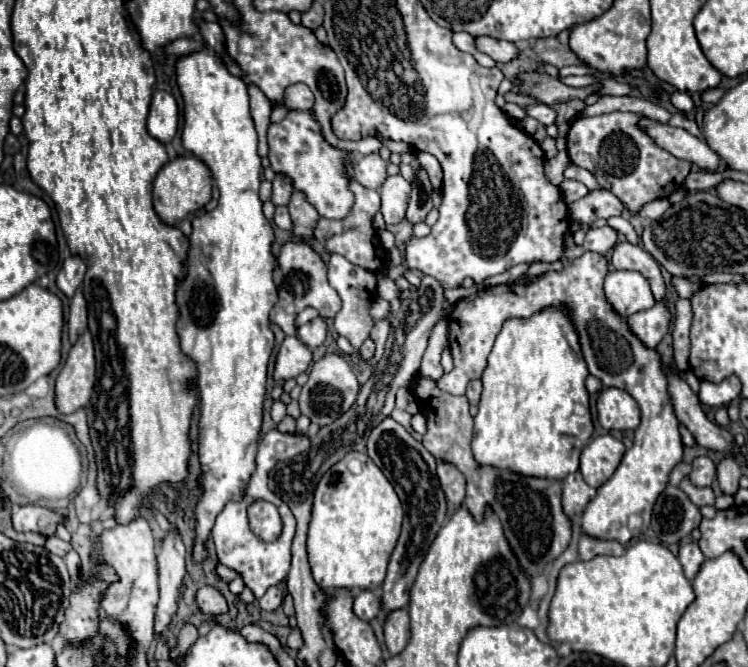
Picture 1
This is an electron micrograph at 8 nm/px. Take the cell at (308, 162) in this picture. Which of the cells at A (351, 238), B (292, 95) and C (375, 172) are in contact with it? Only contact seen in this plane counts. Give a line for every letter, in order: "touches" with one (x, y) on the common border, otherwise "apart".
A: touches (350, 209)
B: touches (300, 109)
C: touches (351, 166)

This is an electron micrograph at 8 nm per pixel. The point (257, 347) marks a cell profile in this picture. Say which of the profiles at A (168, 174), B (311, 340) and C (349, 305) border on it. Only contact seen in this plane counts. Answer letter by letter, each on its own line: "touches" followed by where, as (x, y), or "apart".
A: touches (204, 164)
B: apart
C: apart

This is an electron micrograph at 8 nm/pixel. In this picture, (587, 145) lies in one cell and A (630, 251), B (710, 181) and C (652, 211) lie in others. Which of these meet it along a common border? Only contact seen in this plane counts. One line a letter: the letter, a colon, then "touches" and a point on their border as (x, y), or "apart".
A: apart
B: touches (684, 179)
C: touches (650, 203)

